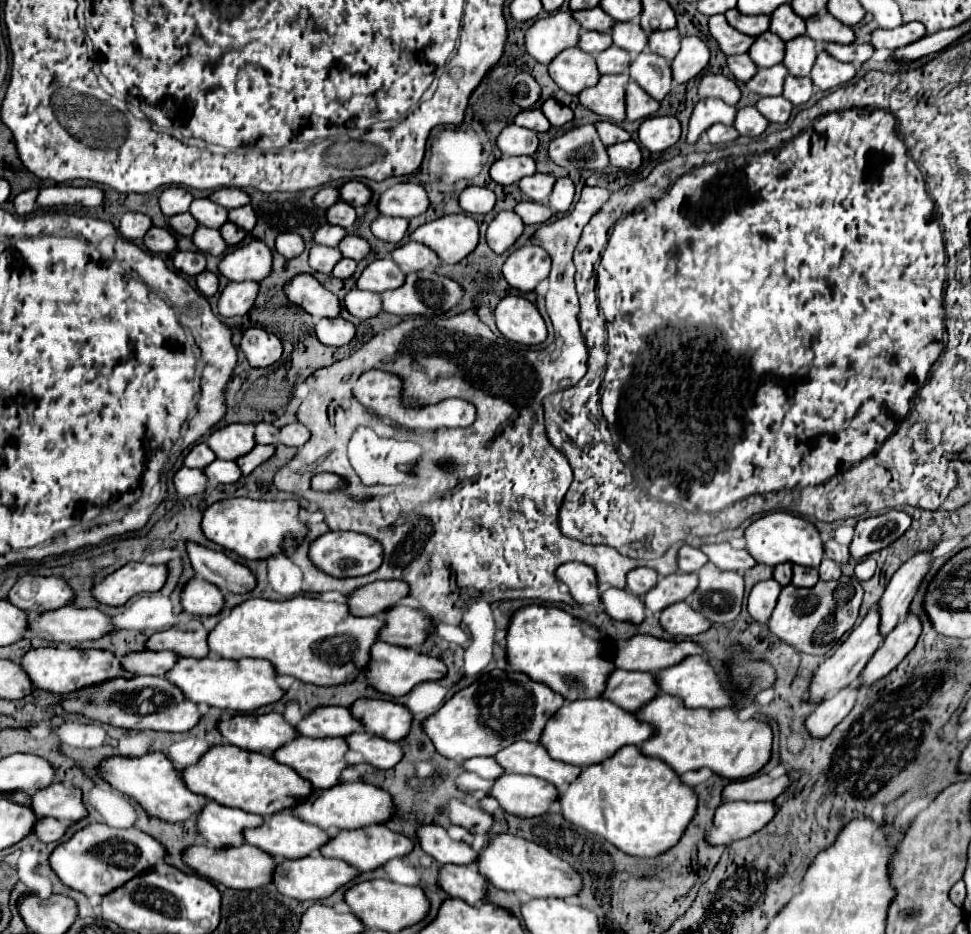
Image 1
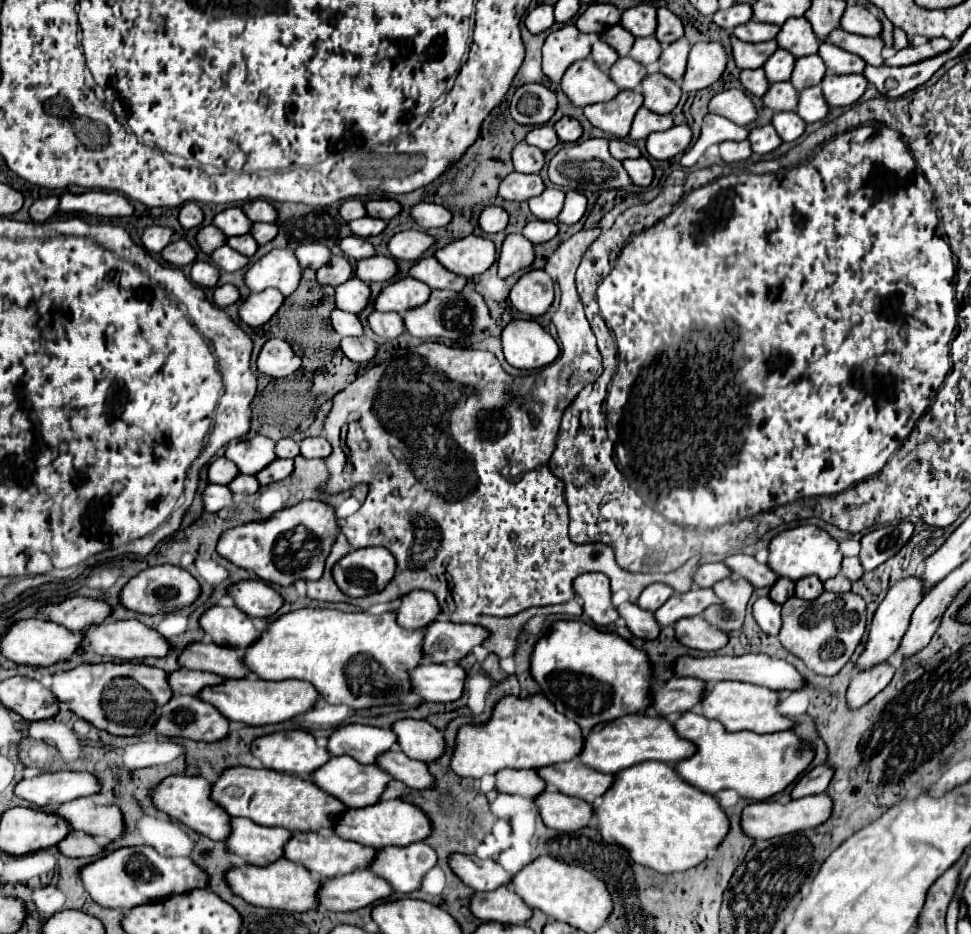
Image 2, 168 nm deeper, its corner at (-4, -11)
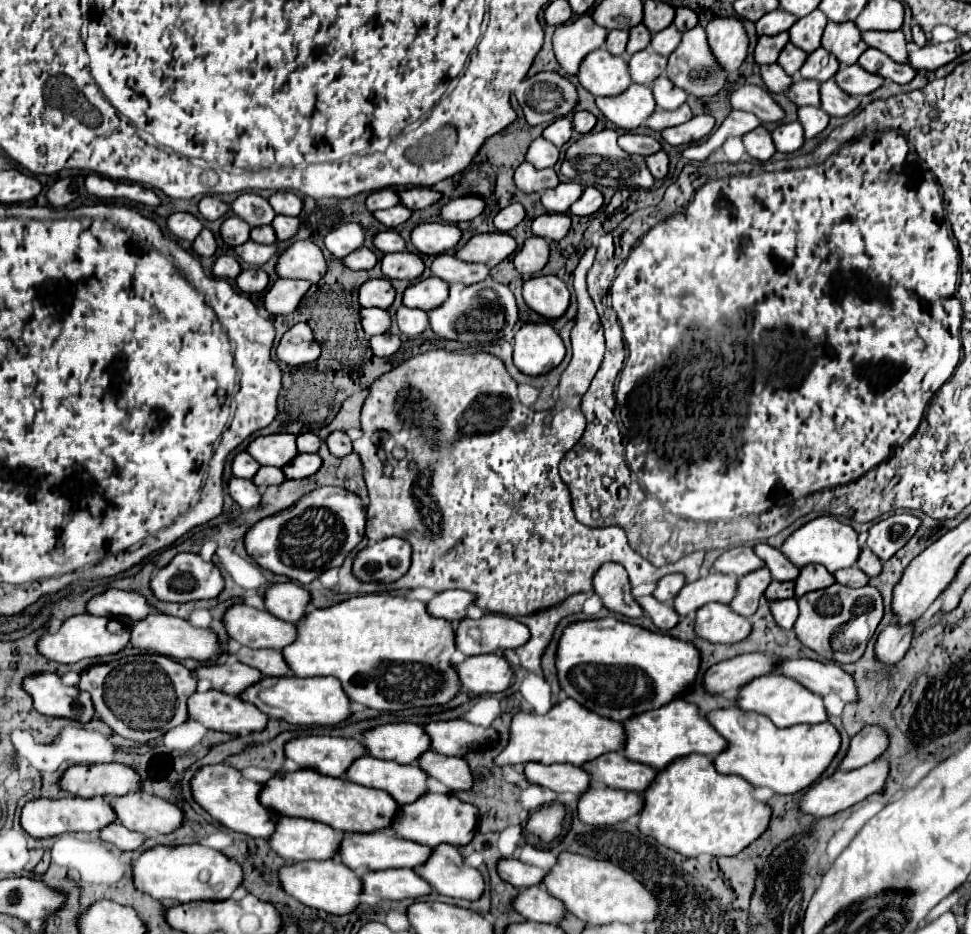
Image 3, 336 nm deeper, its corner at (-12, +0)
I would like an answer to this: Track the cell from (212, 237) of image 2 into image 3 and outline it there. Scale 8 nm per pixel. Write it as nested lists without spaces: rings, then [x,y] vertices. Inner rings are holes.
[[[232,216],[232,218],[226,218],[222,222],[222,226],[220,226],[220,238],[228,246],[240,246],[240,244],[244,244],[244,242],[250,240],[250,230],[252,228],[244,220]]]

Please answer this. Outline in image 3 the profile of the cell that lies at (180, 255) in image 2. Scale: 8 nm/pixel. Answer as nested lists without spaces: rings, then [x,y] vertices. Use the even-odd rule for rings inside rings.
[[[204,228],[204,230],[194,238],[192,250],[194,250],[198,256],[214,256],[214,252],[216,252],[216,238],[214,238],[214,234],[212,234],[208,228]]]

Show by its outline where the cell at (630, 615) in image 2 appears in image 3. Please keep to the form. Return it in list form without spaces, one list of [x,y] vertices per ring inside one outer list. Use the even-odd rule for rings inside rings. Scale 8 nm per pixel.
[[[638,596],[636,602],[650,616],[650,620],[656,624],[656,628],[670,630],[670,628],[674,628],[678,624],[678,614],[674,612],[674,608],[658,602],[654,596]]]

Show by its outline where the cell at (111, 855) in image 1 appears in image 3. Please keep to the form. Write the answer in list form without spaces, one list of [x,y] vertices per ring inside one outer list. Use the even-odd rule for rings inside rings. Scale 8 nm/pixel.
[[[158,844],[150,850],[140,852],[132,860],[132,882],[134,888],[164,902],[194,902],[194,900],[224,900],[242,882],[242,868],[234,860],[226,858],[222,852],[204,848],[200,844],[164,846]]]

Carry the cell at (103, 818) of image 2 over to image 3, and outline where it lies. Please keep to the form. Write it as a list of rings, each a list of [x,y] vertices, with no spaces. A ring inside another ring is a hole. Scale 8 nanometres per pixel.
[[[144,792],[126,796],[102,796],[104,802],[114,810],[116,820],[128,830],[158,836],[172,832],[182,822],[182,812],[174,804]]]

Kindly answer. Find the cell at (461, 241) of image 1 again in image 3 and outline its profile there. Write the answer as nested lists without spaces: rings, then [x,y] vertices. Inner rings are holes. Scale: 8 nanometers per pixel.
[[[486,232],[474,234],[458,252],[456,258],[464,262],[482,262],[486,266],[496,266],[516,250],[516,240],[506,232]]]

